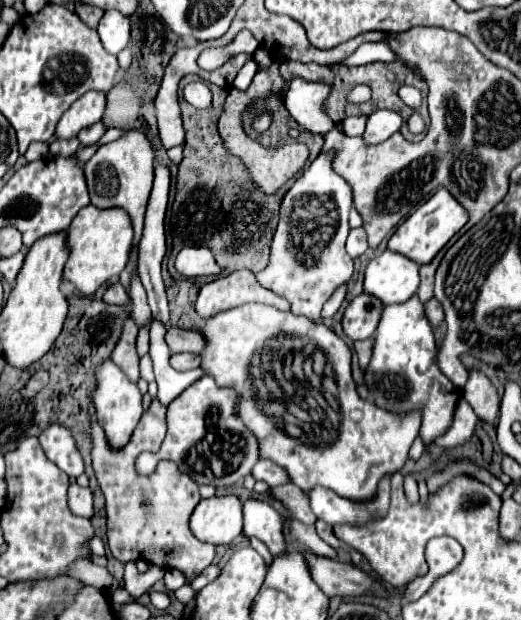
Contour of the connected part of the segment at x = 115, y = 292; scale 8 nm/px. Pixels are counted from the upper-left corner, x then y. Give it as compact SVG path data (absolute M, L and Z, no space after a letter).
M112 283L106 291L104 291L104 297L102 297L106 303L116 303L116 305L126 305L130 299L128 299L128 293L126 289L122 287L122 283Z

